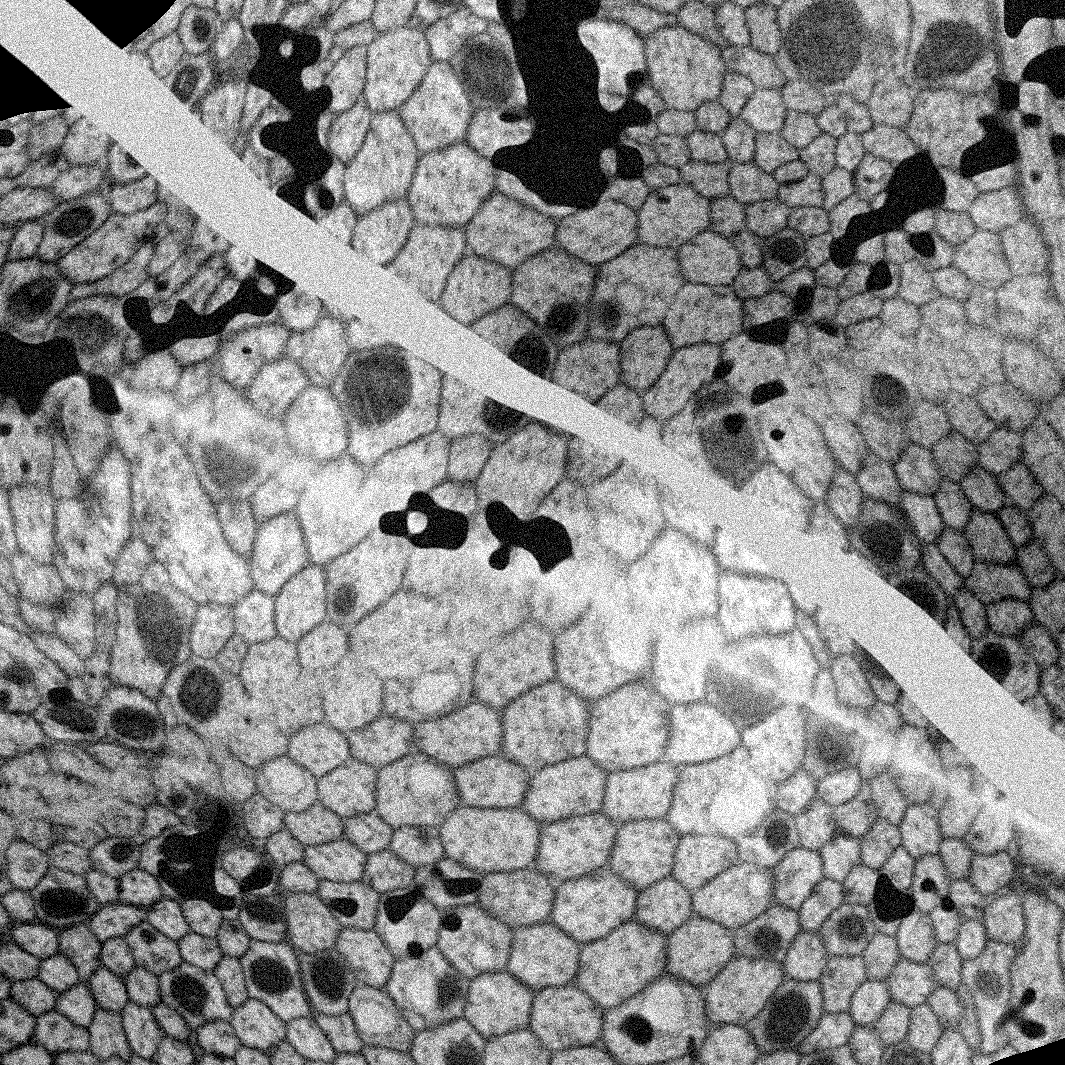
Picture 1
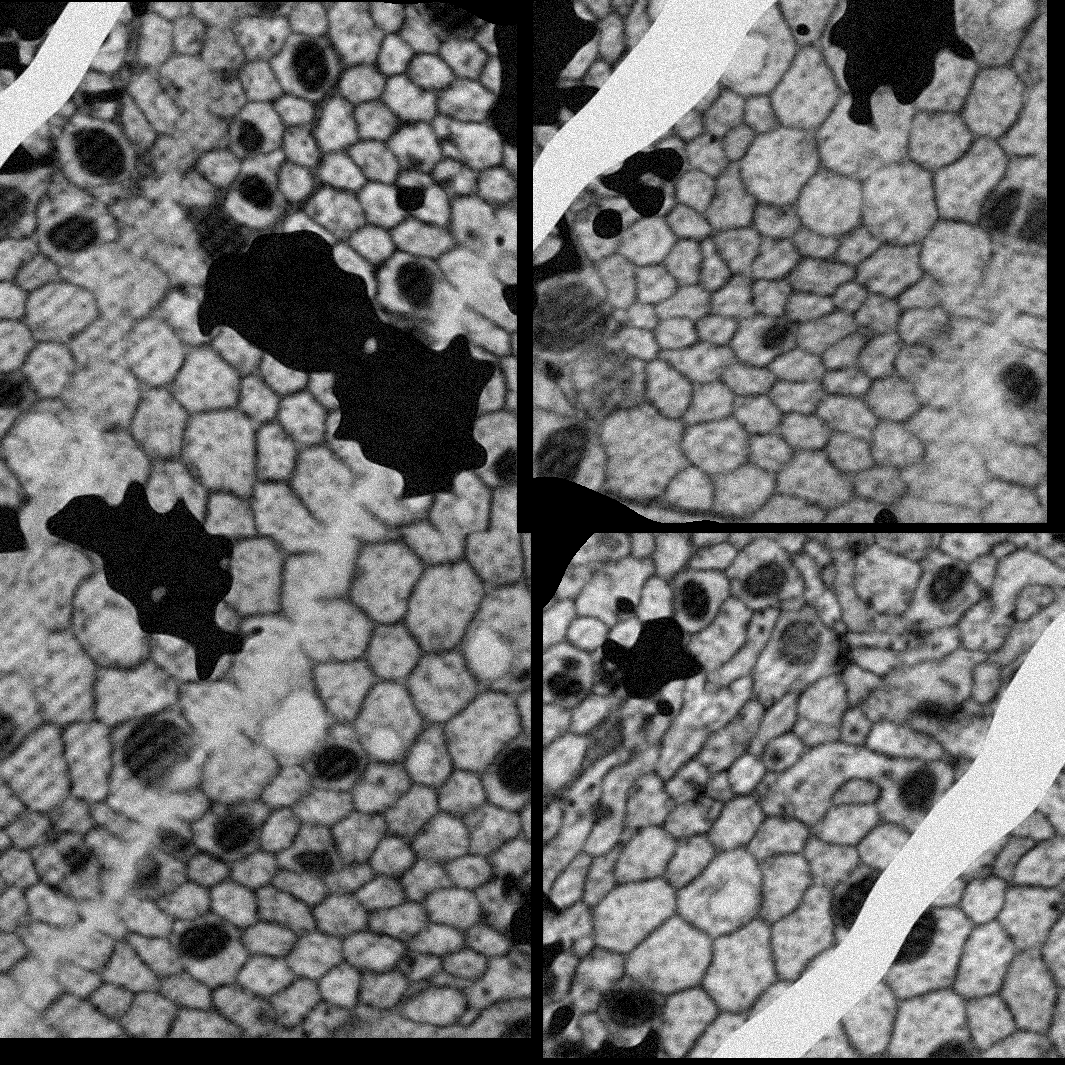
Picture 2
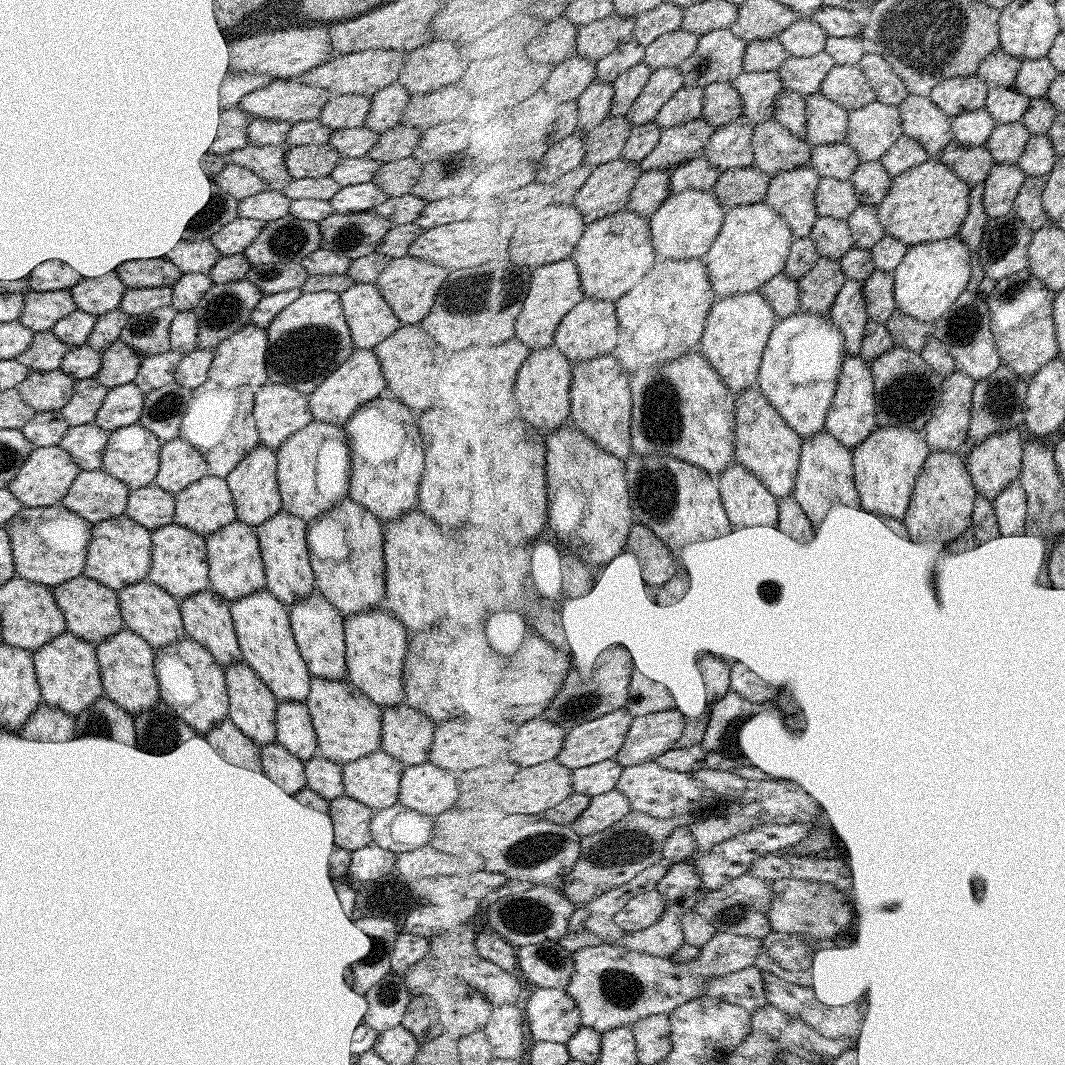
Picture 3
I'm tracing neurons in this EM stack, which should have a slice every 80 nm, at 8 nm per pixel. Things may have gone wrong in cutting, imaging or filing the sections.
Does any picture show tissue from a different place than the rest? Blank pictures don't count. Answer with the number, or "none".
none

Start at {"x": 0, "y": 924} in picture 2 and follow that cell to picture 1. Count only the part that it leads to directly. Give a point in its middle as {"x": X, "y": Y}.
{"x": 916, "y": 471}

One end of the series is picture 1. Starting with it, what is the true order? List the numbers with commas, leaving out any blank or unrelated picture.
1, 3, 2

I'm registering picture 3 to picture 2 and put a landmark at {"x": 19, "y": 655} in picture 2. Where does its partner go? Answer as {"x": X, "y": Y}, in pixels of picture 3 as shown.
{"x": 460, "y": 366}

